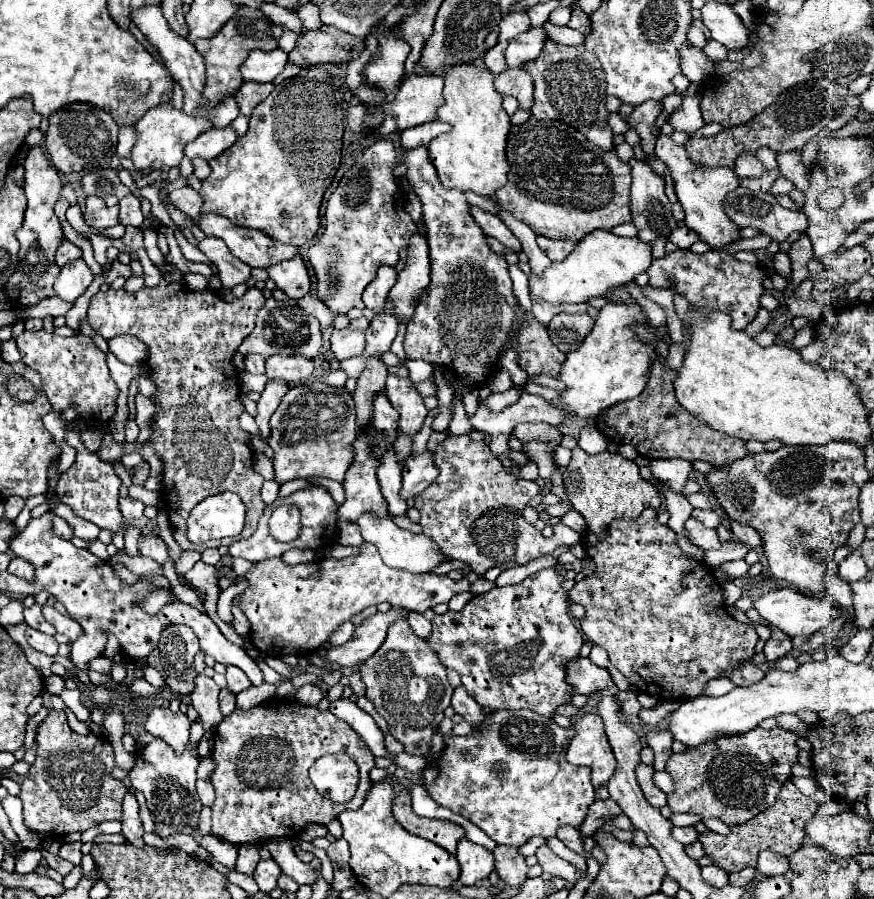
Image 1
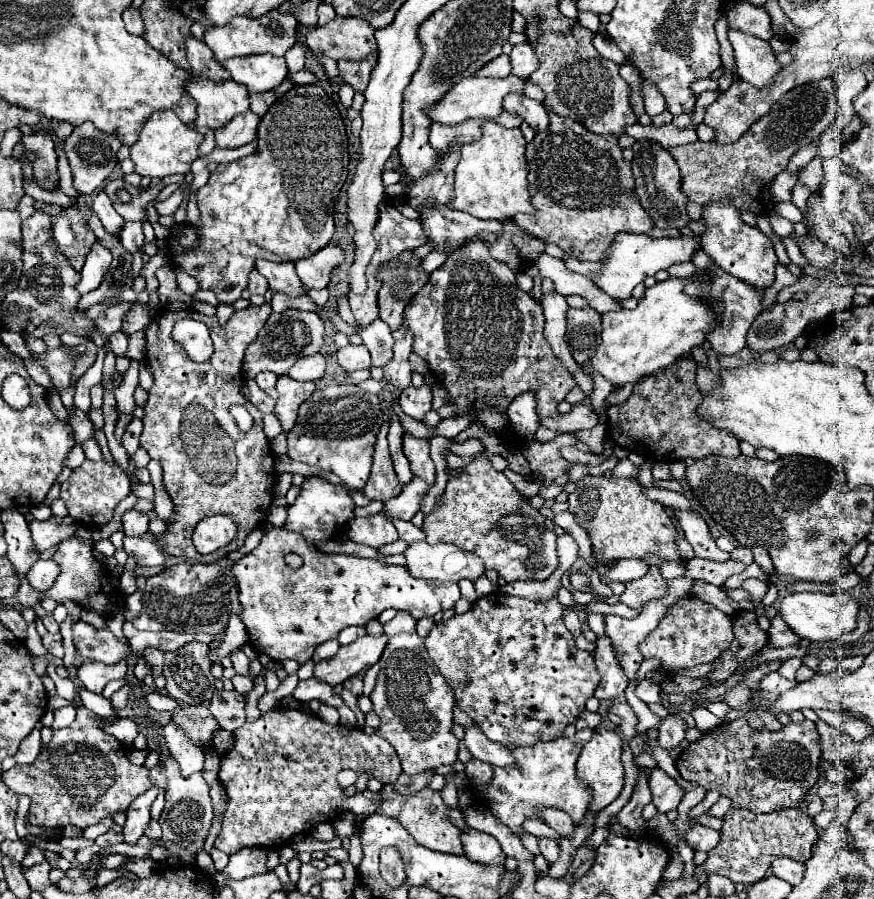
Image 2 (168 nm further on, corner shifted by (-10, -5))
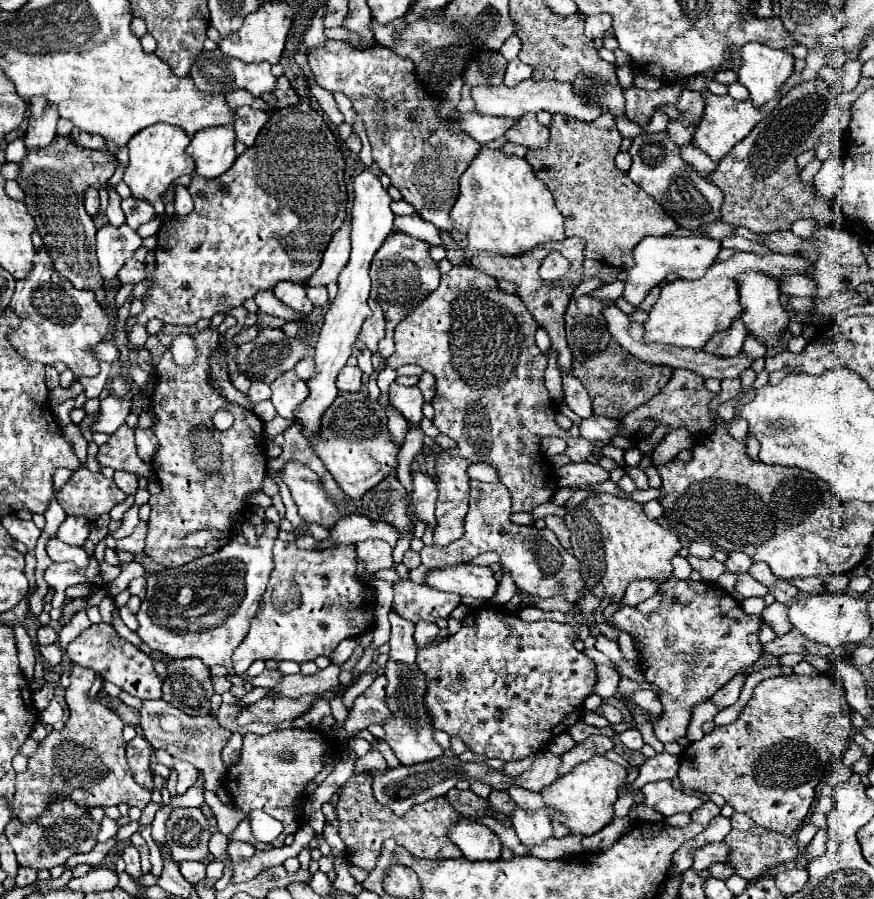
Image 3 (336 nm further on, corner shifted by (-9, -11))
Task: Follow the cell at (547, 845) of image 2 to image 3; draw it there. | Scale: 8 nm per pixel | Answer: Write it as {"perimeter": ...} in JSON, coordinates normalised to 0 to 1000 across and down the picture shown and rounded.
{"perimeter":[[[589,897],[589,901],[582,905],[585,917],[598,939],[619,939],[630,930],[630,912],[621,901],[598,901]]]}

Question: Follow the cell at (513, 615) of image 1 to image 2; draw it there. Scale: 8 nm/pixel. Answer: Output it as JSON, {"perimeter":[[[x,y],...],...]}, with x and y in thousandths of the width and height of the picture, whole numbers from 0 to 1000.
{"perimeter":[[[563,659],[558,663],[545,667],[533,683],[506,690],[494,699],[485,710],[492,732],[510,759],[515,759],[526,788],[549,805],[561,823],[586,832],[643,819],[648,805],[659,803],[661,794],[670,788],[670,779],[680,772],[686,759],[680,730],[659,721],[654,705],[645,696],[648,674],[643,674],[638,665],[611,670],[574,659]]]}

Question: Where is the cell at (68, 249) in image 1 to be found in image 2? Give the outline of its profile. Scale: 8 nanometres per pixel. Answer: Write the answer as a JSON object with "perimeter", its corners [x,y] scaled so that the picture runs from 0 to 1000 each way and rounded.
{"perimeter":[[[87,227],[73,231],[73,236],[59,245],[59,260],[66,276],[78,287],[80,296],[85,296],[85,300],[92,300],[110,269],[110,263],[101,254]]]}

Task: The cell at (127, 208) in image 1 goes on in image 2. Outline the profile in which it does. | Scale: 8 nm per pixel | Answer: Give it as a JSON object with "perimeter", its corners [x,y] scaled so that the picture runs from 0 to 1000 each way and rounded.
{"perimeter":[[[153,245],[153,247],[142,247],[140,256],[137,256],[137,267],[140,274],[153,283],[162,271],[165,271],[165,260],[162,260],[162,247]]]}

